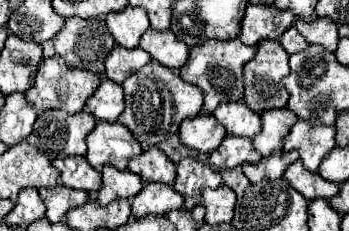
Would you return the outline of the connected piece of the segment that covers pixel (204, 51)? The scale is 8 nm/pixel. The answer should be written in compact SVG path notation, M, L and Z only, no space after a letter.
M233 38L229 42L209 40L203 46L193 46L189 50L189 60L181 68L181 78L203 90L205 108L213 112L221 102L243 100L243 66L253 56L255 56L255 48L243 44L239 38Z

